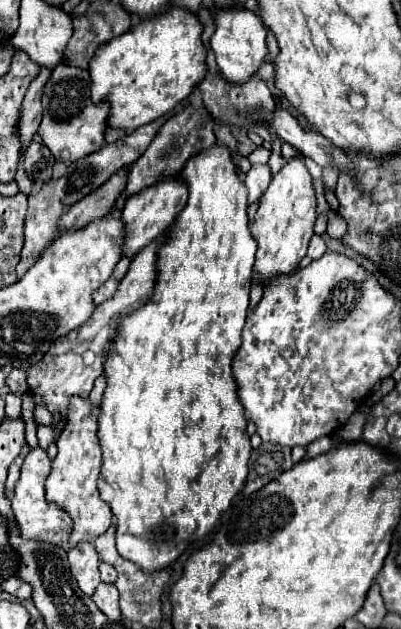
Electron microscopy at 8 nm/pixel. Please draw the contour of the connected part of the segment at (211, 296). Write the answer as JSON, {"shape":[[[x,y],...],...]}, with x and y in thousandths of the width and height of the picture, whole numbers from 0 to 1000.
{"shape":[[[536,229],[531,235],[501,242],[481,254],[471,254],[456,264],[456,273],[446,280],[471,293],[471,318],[456,337],[436,347],[431,359],[416,369],[416,385],[397,394],[397,442],[387,452],[382,474],[352,486],[327,502],[312,502],[302,509],[297,534],[287,537],[282,553],[267,563],[262,572],[262,595],[267,595],[267,617],[252,639],[252,661],[247,661],[247,706],[257,715],[257,741],[252,741],[252,760],[247,760],[247,782],[252,792],[277,804],[287,824],[292,824],[292,878],[342,897],[352,909],[382,913],[397,906],[411,906],[426,900],[446,881],[466,871],[471,862],[511,855],[521,846],[531,846],[536,836],[551,830],[551,814],[576,808],[581,792],[606,779],[611,760],[616,760],[616,734],[626,725],[626,706],[621,693],[611,687],[616,668],[606,661],[606,649],[591,636],[591,614],[576,591],[576,572],[591,553],[601,550],[601,525],[611,518],[611,499],[621,490],[621,458],[631,442],[631,417],[636,417],[636,397],[641,385],[631,382],[621,369],[621,350],[616,350],[616,299],[601,289],[591,267],[576,254],[576,242]]]}

